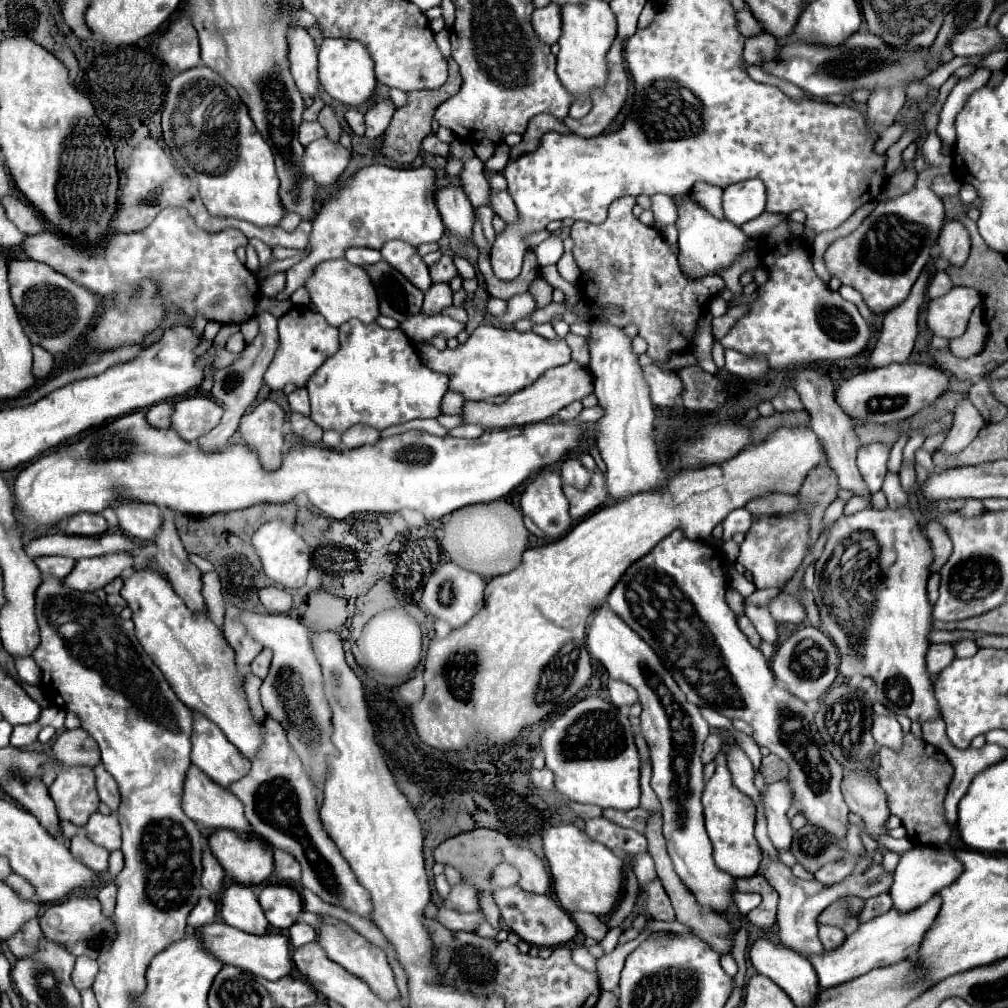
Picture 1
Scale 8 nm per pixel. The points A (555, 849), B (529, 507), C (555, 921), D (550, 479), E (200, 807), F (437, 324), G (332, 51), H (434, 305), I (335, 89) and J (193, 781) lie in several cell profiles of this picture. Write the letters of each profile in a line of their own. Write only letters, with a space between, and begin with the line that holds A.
A
B D
C
E J
F
G I
H

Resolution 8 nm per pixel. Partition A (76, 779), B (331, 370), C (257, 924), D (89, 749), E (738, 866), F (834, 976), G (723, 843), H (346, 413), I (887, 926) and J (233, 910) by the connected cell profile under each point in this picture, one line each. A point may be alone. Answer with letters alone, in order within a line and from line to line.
A
B H
C J
D
E G
F I

